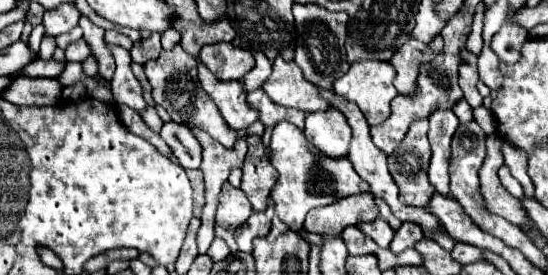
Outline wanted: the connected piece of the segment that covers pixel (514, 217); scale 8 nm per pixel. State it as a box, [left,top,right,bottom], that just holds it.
[479,132,525,224]

